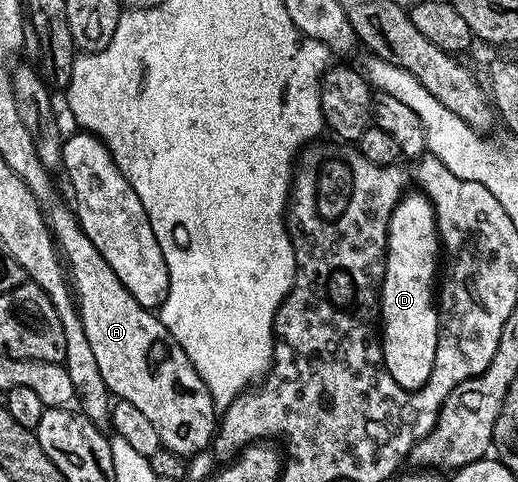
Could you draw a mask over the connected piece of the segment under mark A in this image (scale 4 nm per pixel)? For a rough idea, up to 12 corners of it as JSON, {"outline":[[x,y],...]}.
{"outline":[[47,207],[109,394],[163,449],[207,451],[218,411],[153,311]]}

